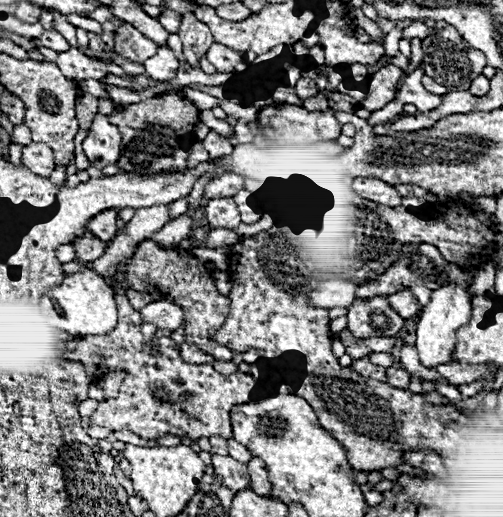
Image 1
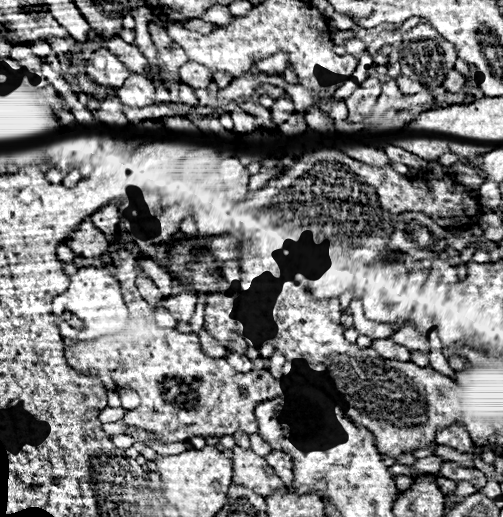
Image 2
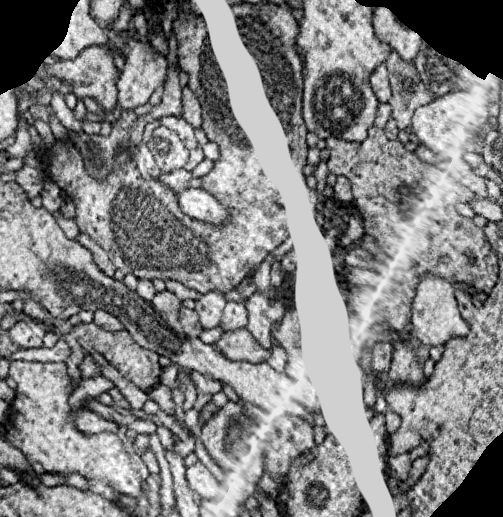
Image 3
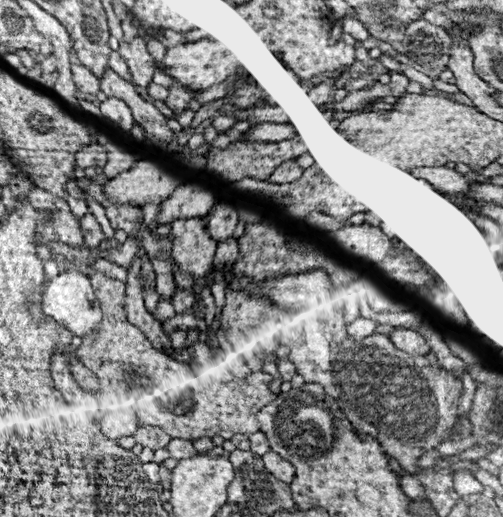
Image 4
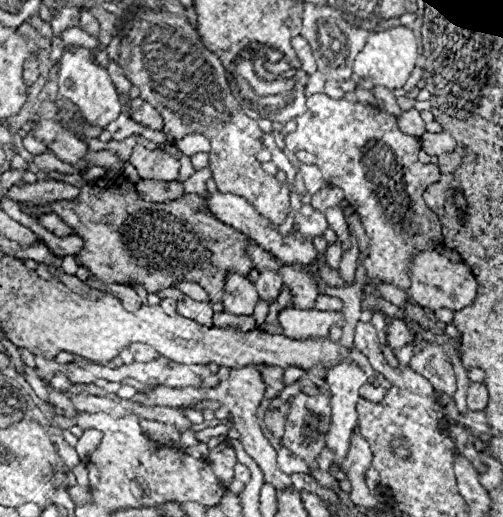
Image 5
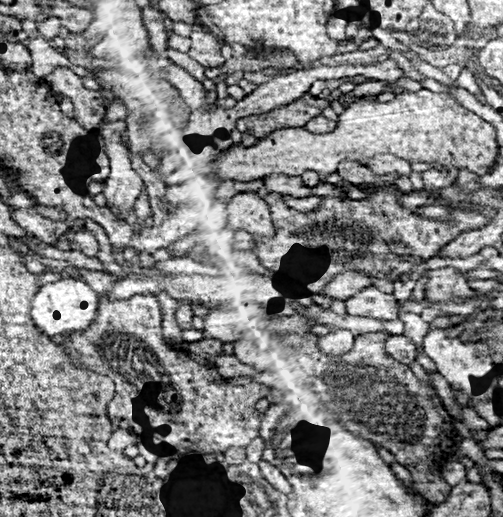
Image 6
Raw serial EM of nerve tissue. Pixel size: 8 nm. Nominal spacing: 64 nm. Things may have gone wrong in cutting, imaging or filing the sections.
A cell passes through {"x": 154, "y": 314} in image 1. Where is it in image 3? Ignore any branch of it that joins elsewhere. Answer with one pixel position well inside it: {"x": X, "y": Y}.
{"x": 358, "y": 257}

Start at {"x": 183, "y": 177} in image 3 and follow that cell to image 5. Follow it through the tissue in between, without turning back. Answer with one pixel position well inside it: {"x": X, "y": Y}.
{"x": 196, "y": 184}

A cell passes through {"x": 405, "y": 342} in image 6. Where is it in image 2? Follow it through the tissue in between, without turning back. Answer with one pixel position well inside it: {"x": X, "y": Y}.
{"x": 389, "y": 350}

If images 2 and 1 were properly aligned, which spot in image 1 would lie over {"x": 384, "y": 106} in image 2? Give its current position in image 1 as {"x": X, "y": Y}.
{"x": 405, "y": 99}

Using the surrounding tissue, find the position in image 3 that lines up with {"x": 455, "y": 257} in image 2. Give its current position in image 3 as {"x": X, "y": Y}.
{"x": 88, "y": 120}

